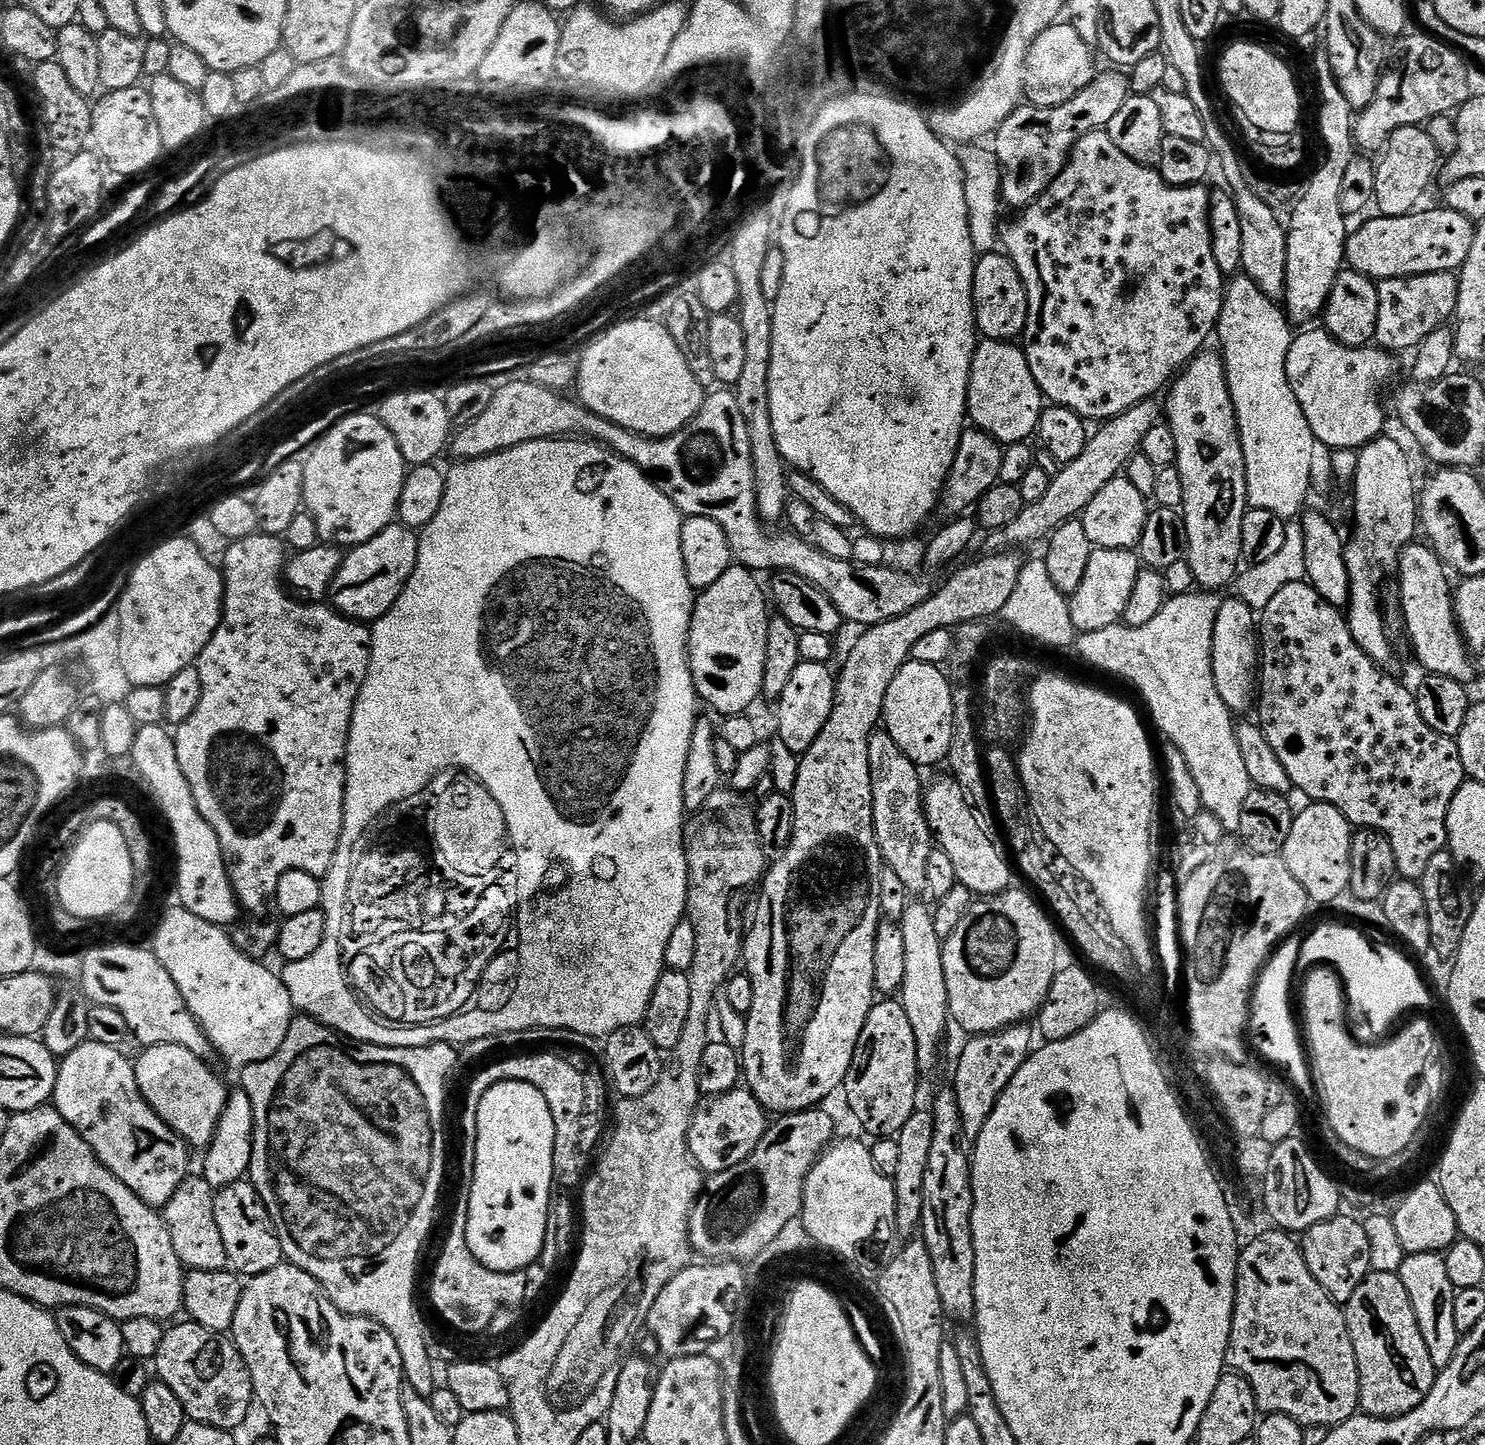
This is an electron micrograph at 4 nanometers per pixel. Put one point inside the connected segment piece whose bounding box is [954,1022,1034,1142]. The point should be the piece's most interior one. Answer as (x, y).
(987, 1064)

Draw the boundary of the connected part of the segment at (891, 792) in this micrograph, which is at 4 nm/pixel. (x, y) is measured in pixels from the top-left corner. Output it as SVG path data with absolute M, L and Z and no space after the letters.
M877 730L868 739L868 761L870 762L870 782L872 783L872 817L874 818L874 834L876 835L876 845L880 851L880 859L887 867L894 870L898 877L908 888L909 893L925 887L926 861L930 858L934 841L932 831L928 826L928 820L924 817L924 793L922 784L920 788L921 769L890 738L887 730Z

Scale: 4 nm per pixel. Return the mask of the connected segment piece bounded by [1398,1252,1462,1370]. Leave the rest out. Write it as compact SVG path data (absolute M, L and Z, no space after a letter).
M1439 1252L1405 1255L1398 1275L1402 1278L1402 1286L1406 1286L1406 1294L1410 1294L1410 1306L1414 1306L1414 1318L1418 1318L1418 1330L1422 1330L1426 1350L1430 1350L1433 1369L1442 1369L1450 1362L1450 1358L1454 1358L1454 1350L1462 1335L1458 1326L1454 1326L1457 1289L1446 1274L1444 1256Z

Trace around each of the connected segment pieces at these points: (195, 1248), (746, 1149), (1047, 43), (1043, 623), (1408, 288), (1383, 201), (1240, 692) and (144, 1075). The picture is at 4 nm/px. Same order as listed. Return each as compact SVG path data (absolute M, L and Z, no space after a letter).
M192 1174L174 1190L174 1198L164 1205L162 1215L166 1230L170 1230L170 1242L174 1242L174 1254L178 1254L185 1269L214 1270L223 1272L228 1268L226 1246L222 1246L222 1233L218 1231L218 1218L214 1218L216 1192L203 1175Z
M737 1086L720 1096L701 1099L688 1131L688 1152L705 1174L715 1174L738 1166L762 1142L770 1123L769 1113L747 1087Z
M1053 22L1030 46L1024 59L1024 95L1023 99L1036 108L1053 108L1062 106L1062 102L1070 102L1078 90L1090 86L1090 82L1098 75L1098 67L1092 61L1093 49L1085 43L1083 38L1067 22Z
M1037 558L1023 565L1018 574L1018 586L1014 586L1014 594L1010 594L1010 602L1006 602L1002 619L1016 632L1021 632L1028 640L1041 644L1044 648L1068 648L1075 645L1078 635L1074 622L1070 618L1069 599L1054 586L1050 579L1046 562Z
M1451 272L1379 281L1375 343L1393 354L1411 353L1419 348L1434 330L1445 327L1455 317L1459 285L1459 279Z
M1420 126L1394 130L1394 134L1390 134L1387 144L1384 145L1380 158L1376 164L1375 211L1382 216L1407 216L1417 211L1419 204L1416 203L1423 198L1432 179L1438 176L1438 153L1430 142L1428 131Z
M1233 596L1223 599L1215 616L1214 646L1211 647L1211 670L1214 671L1214 684L1222 702L1229 708L1246 706L1255 697L1258 686L1259 643L1254 629L1255 611L1244 600Z
M153 1044L143 1049L140 1057L135 1057L136 1081L144 1101L163 1118L170 1127L182 1137L184 1143L193 1149L207 1149L211 1144L218 1122L222 1118L224 1108L228 1105L229 1089L207 1068L201 1057L190 1054L182 1046L170 1046L169 1044Z

